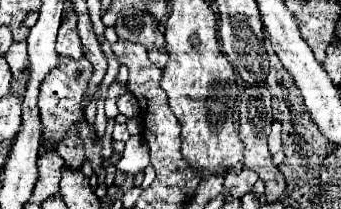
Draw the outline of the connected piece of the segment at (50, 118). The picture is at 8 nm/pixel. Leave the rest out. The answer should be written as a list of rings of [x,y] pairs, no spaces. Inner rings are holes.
[[[60,57],[60,63],[58,67],[54,67],[46,79],[42,81],[40,85],[40,97],[38,97],[38,107],[40,107],[40,117],[42,117],[42,135],[52,141],[52,143],[58,143],[60,139],[64,139],[68,127],[76,125],[78,131],[80,131],[80,139],[84,143],[84,149],[86,149],[86,157],[90,159],[96,175],[98,175],[98,183],[104,183],[106,179],[106,171],[102,167],[102,159],[100,159],[100,151],[102,151],[102,145],[100,141],[94,143],[92,141],[92,135],[94,135],[94,129],[86,123],[84,119],[84,111],[80,107],[82,103],[82,95],[86,91],[86,81],[90,79],[92,75],[92,65],[88,59],[66,59],[66,57]]]

